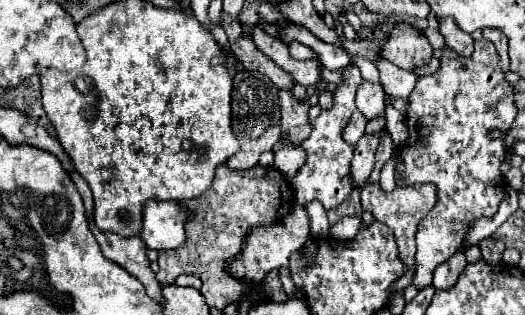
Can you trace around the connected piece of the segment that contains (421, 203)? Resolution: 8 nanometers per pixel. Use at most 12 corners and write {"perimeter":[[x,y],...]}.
{"perimeter":[[379,182],[361,188],[361,208],[393,230],[405,272],[415,232],[433,210],[437,188]]}

